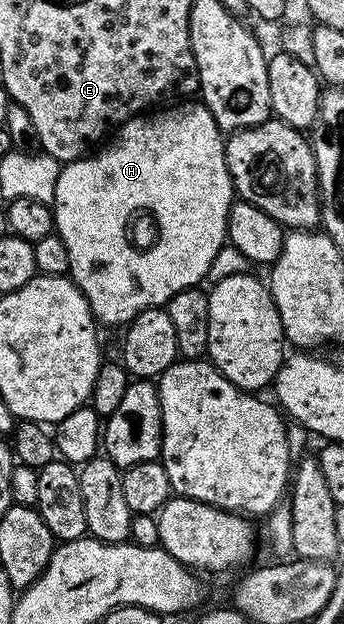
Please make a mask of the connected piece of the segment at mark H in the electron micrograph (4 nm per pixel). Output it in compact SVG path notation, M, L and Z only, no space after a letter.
M174 103L169 107L162 107L157 111L133 117L131 121L125 121L113 134L114 142L107 149L99 148L78 161L65 162L59 171L55 197L52 202L54 227L58 237L64 239L64 247L68 247L69 276L84 295L84 299L88 299L88 307L94 312L94 320L99 326L119 325L119 327L125 327L129 325L132 318L140 315L140 311L165 306L166 302L172 299L172 295L176 295L182 289L201 286L207 280L207 273L212 267L212 261L216 259L216 255L222 247L227 244L228 215L231 207L234 206L236 194L234 180L231 179L226 166L224 134L218 128L216 119L210 114L206 105L201 103L178 104L182 103Z

